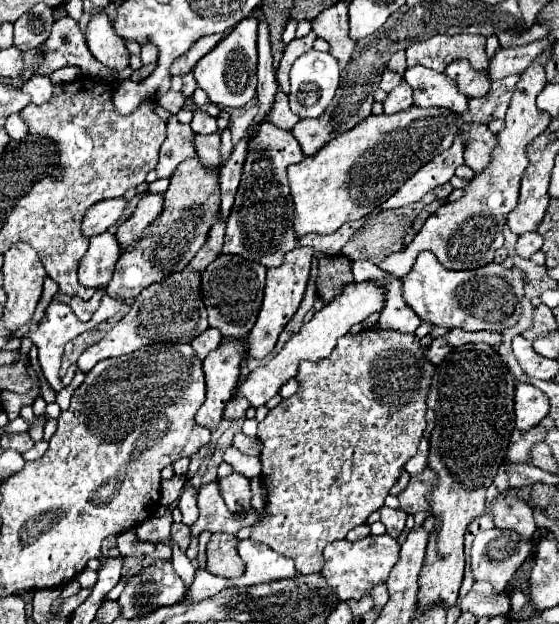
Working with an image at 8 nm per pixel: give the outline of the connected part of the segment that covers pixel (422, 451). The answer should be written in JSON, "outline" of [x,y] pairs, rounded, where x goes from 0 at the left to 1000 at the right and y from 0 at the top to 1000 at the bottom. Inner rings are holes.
{"outline":[[[755,702],[751,712],[748,712],[744,731],[737,731],[737,734],[723,744],[723,750],[726,750],[726,756],[730,756],[733,763],[744,763],[748,756],[755,756],[755,753],[762,750],[762,740],[766,740],[766,705]]]}

